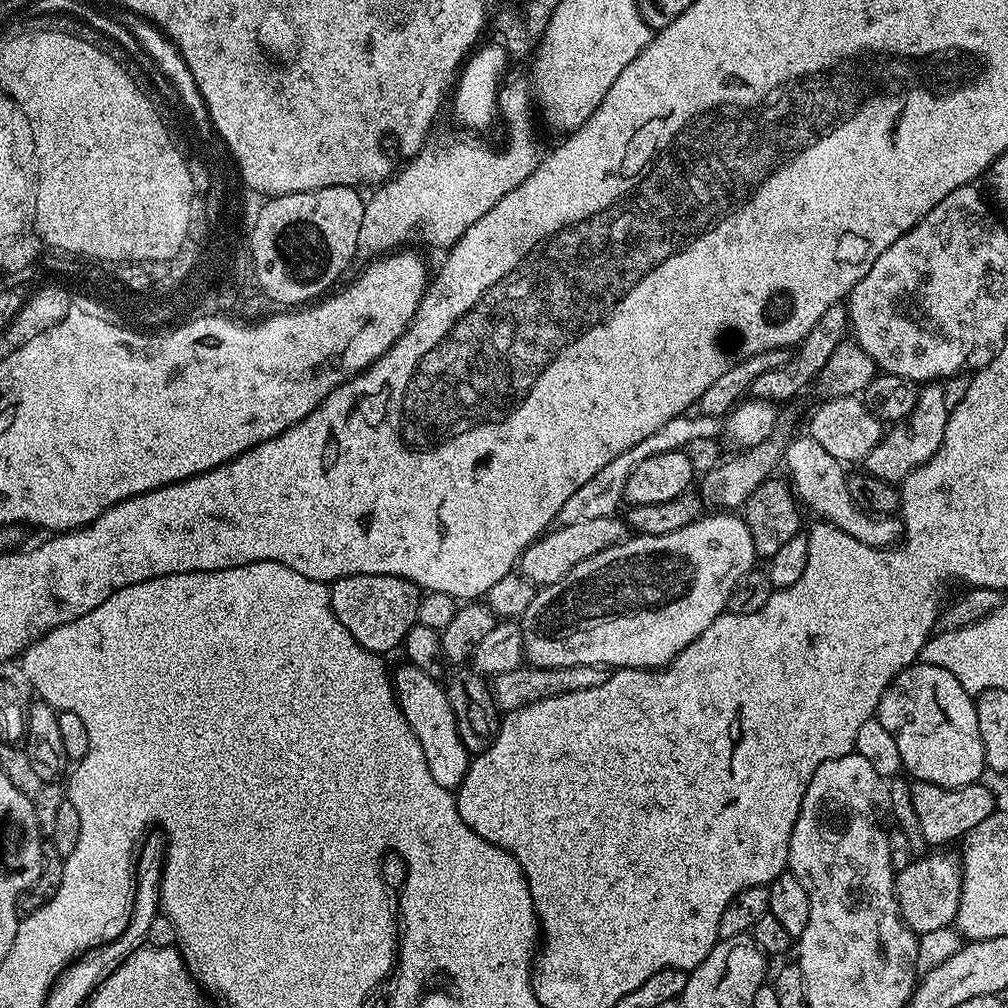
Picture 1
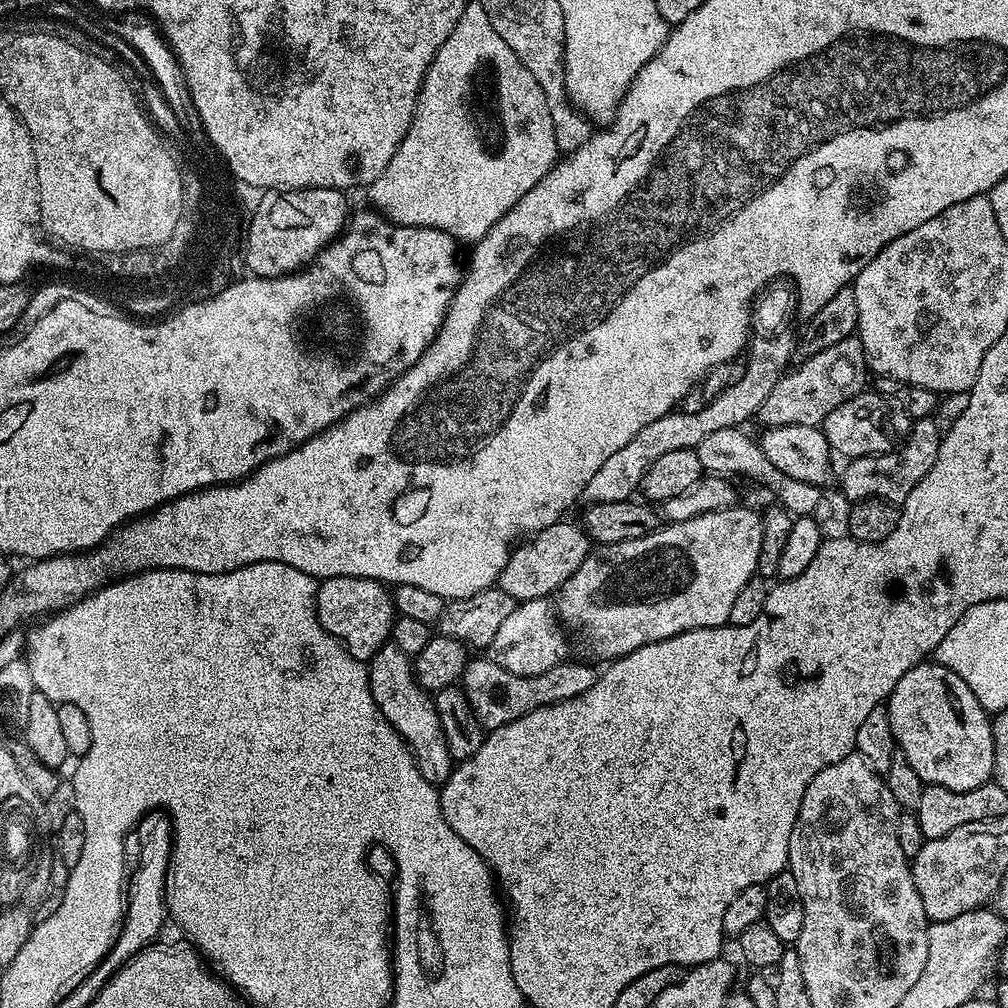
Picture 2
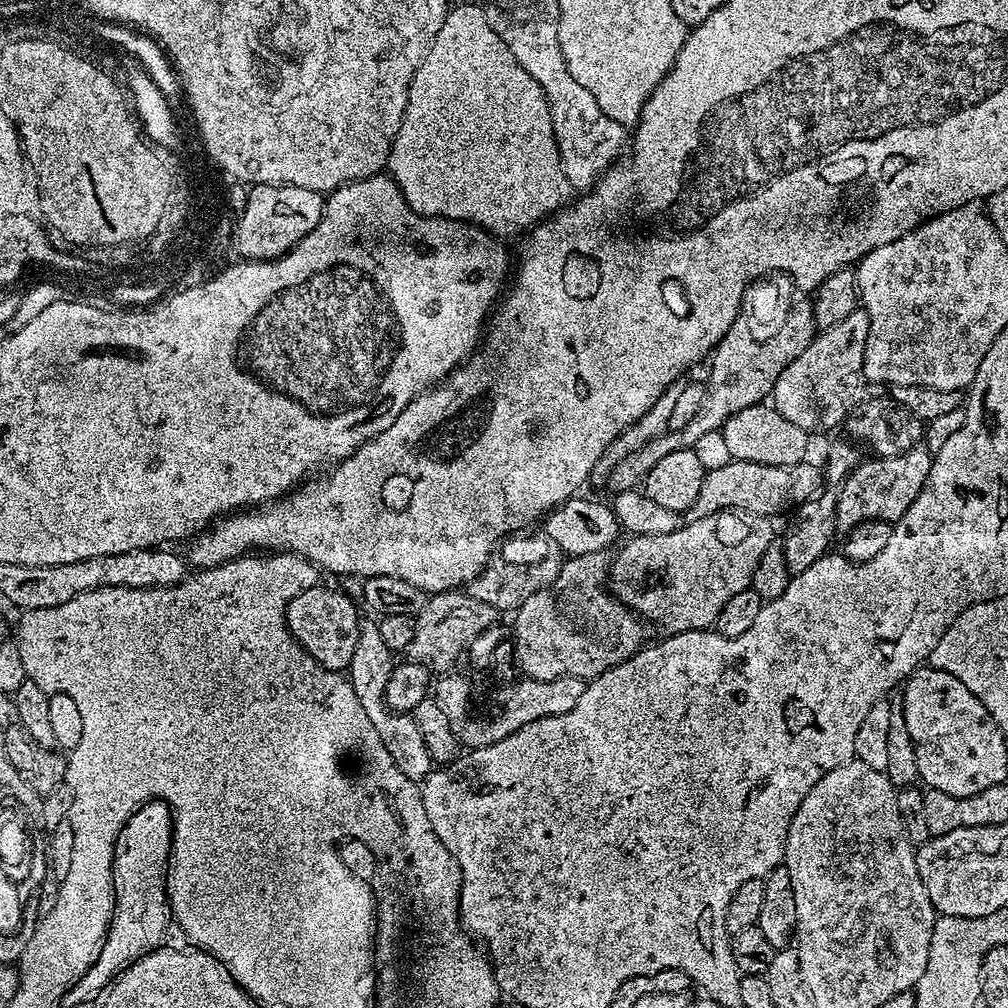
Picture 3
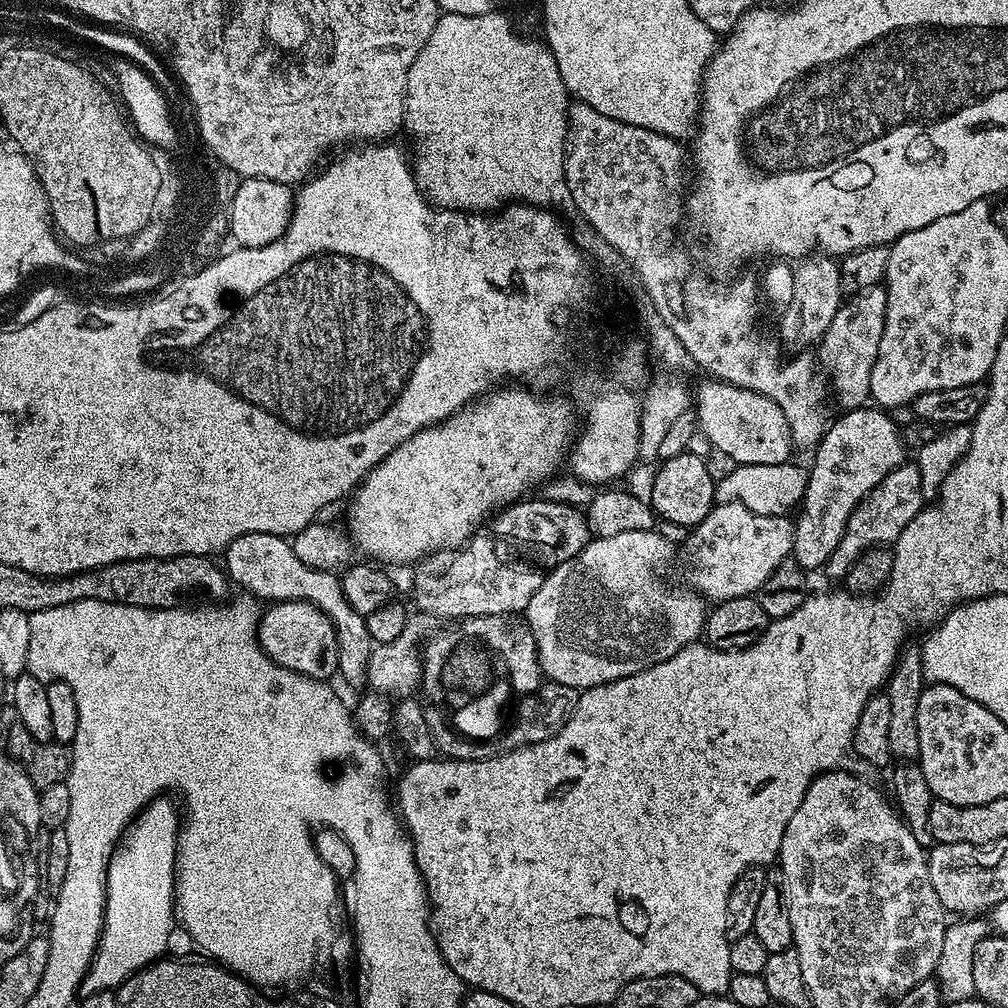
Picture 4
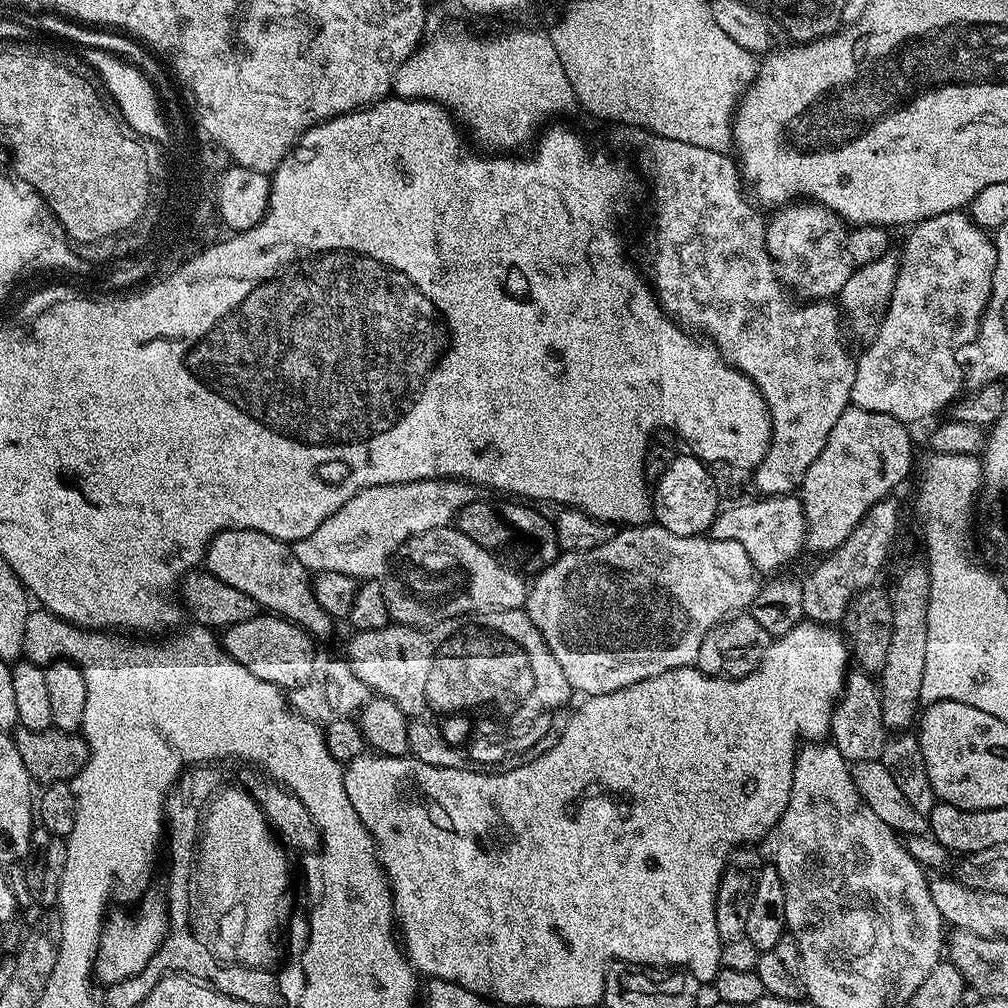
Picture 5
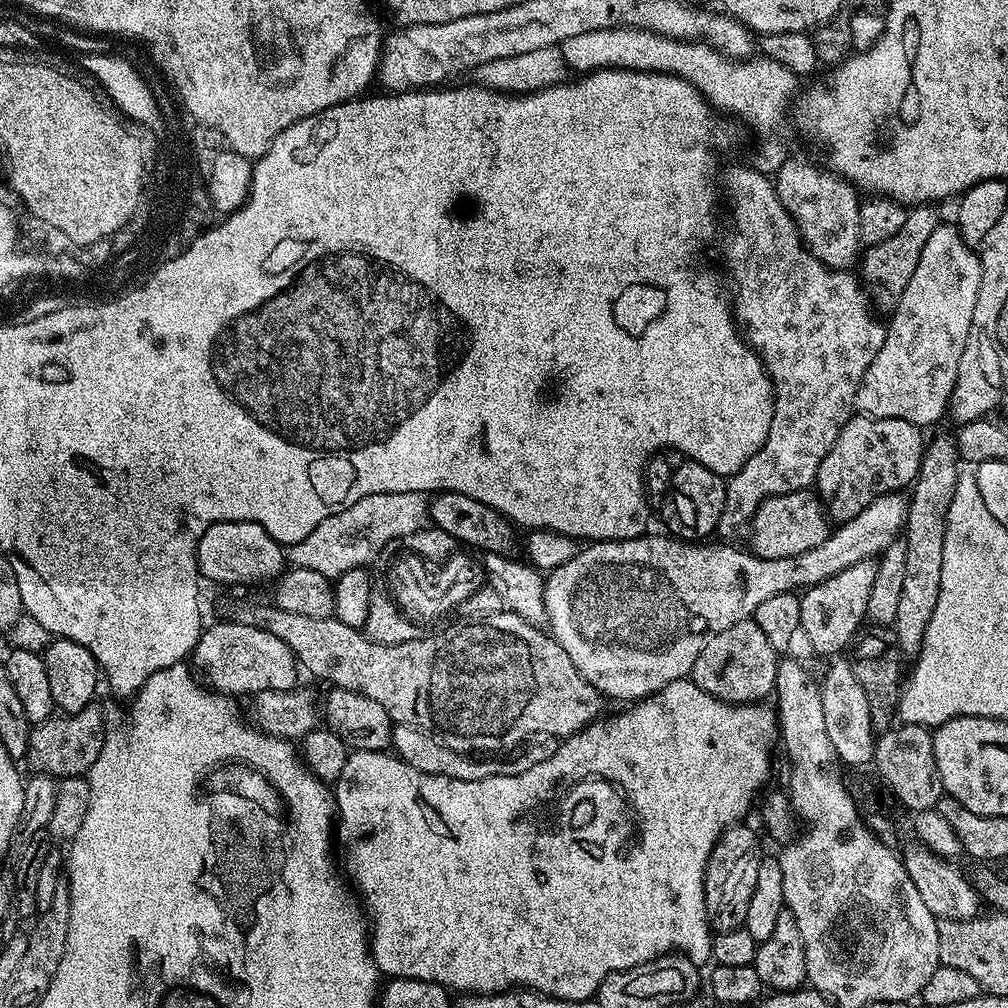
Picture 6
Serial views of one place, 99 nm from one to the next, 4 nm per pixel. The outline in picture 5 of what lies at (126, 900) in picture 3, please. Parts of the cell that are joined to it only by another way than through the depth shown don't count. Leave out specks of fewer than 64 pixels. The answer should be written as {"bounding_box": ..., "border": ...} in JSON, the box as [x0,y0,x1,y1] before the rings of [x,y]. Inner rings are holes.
{"bounding_box":[94,890,169,982],"border":[[[149,890],[144,893],[142,899],[131,909],[127,916],[127,911],[116,910],[107,917],[107,932],[101,935],[100,947],[96,950],[94,961],[94,976],[97,981],[106,980],[112,982],[117,978],[135,975],[144,968],[150,958],[159,947],[162,946],[164,936],[169,930],[168,907],[165,904],[165,897]]]}

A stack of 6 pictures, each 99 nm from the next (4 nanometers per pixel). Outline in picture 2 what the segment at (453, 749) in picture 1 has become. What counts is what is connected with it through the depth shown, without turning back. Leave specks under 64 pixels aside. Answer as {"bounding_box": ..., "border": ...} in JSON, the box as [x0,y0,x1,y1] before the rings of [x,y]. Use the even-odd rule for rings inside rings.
{"bounding_box":[367,642,454,786],"border":[[[389,642],[377,650],[367,669],[370,690],[378,710],[388,725],[412,749],[422,778],[426,778],[426,782],[431,784],[443,786],[452,772],[454,761],[442,734],[442,722],[438,718],[435,699],[416,679],[413,661],[402,650],[398,650],[395,644]]]}

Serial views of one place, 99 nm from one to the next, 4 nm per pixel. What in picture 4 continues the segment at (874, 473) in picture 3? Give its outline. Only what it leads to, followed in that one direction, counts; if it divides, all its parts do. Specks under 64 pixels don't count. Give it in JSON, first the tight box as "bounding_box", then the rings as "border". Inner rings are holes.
{"bounding_box":[822,462,926,580],"border":[[[905,462],[890,470],[862,502],[850,514],[850,522],[846,522],[846,534],[842,534],[842,542],[838,542],[838,550],[830,554],[828,563],[824,565],[822,572],[830,579],[836,580],[847,577],[848,571],[854,566],[854,562],[863,552],[869,552],[871,548],[895,545],[896,539],[914,522],[914,518],[925,507],[926,497],[920,490],[920,475],[918,466],[914,462]]]}

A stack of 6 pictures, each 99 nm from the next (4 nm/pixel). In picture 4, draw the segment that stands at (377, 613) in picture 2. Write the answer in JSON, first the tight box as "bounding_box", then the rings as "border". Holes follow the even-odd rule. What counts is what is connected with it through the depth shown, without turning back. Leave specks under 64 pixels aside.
{"bounding_box":[256,600,337,681],"border":[[[282,600],[265,607],[260,627],[256,629],[256,638],[260,641],[260,649],[286,670],[322,681],[337,675],[336,628],[332,625],[332,619],[318,610],[316,604],[305,600]]]}

